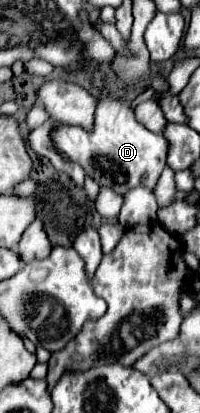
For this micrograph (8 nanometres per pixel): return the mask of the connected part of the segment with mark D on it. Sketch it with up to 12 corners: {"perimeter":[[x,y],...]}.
{"perimeter":[[118,98],[54,144],[100,186],[154,192],[168,140]]}

